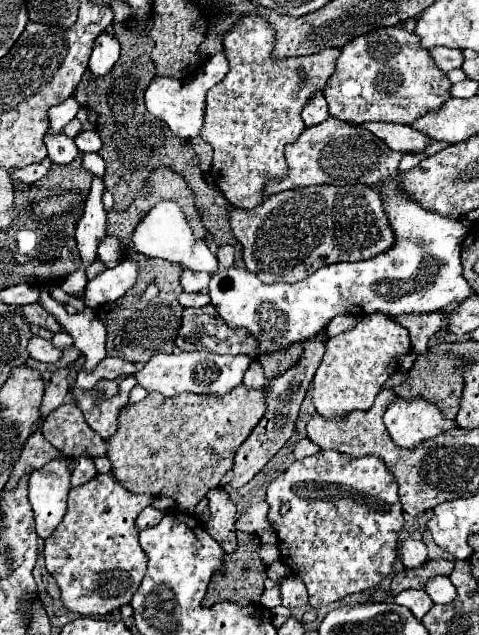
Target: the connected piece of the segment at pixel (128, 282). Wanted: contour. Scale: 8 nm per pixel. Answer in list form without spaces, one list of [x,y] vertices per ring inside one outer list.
[[[122,260],[118,266],[104,270],[100,276],[90,280],[84,290],[84,304],[90,308],[114,302],[124,296],[136,282],[138,266],[132,260]]]

